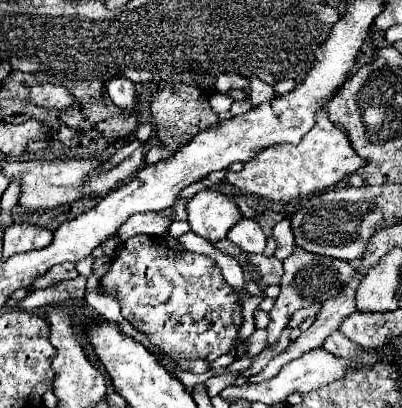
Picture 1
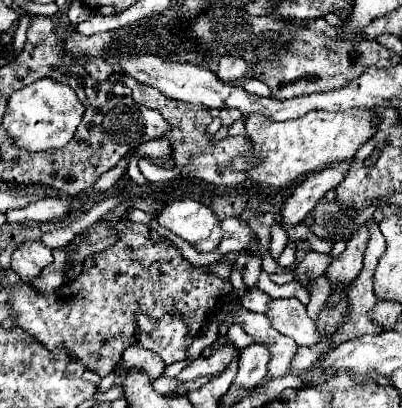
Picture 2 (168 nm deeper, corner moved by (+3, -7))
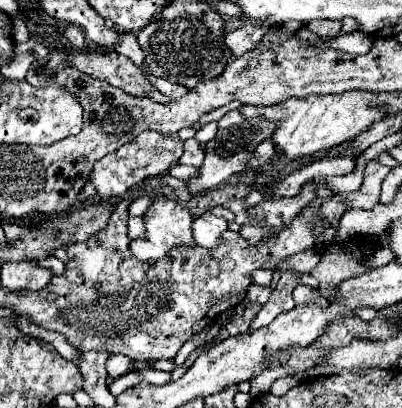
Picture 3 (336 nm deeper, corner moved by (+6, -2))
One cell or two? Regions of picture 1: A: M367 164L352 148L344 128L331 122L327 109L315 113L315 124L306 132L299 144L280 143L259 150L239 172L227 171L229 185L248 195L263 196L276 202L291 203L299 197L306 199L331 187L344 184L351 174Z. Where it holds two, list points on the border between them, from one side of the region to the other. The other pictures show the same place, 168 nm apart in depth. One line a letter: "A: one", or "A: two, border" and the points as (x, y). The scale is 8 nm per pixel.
A: one

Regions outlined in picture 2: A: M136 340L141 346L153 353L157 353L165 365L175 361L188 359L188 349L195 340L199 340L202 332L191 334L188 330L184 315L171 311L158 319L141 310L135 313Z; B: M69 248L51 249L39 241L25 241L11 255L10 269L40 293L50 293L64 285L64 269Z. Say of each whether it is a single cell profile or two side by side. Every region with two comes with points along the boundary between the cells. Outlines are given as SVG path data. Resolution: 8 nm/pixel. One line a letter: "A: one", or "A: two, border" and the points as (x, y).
A: one
B: two, border (52, 249), (52, 262), (28, 282)

